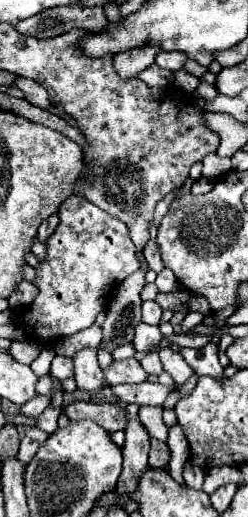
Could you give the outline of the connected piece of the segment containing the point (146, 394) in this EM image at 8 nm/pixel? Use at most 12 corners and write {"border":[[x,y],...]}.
{"border":[[154,382],[118,384],[126,404],[162,406],[172,388]]}

